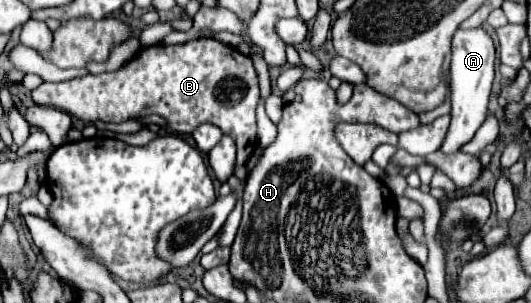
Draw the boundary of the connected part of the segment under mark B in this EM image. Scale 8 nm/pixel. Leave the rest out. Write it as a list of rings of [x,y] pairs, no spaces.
[[[198,38],[186,44],[174,46],[146,46],[136,56],[126,60],[118,72],[104,72],[104,74],[86,74],[82,78],[74,78],[68,82],[56,84],[40,84],[32,90],[32,98],[36,104],[42,106],[56,106],[64,112],[70,112],[86,122],[94,122],[96,118],[102,122],[126,122],[150,114],[160,114],[168,120],[170,130],[180,134],[190,134],[196,130],[198,124],[210,122],[216,124],[224,134],[232,136],[238,146],[238,164],[244,166],[246,160],[252,156],[256,148],[256,104],[260,98],[258,88],[258,74],[252,66],[250,56],[240,54],[234,46],[222,44],[214,38]]]

